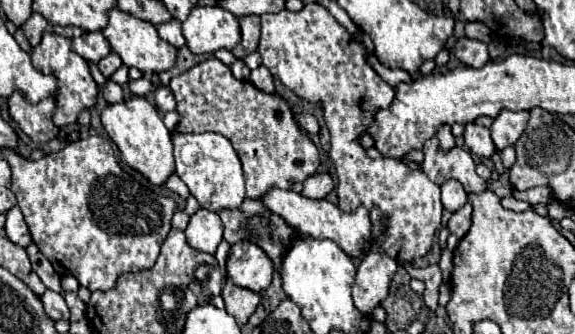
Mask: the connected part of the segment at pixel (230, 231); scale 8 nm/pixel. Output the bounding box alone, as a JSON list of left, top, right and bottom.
[217,198,293,266]

